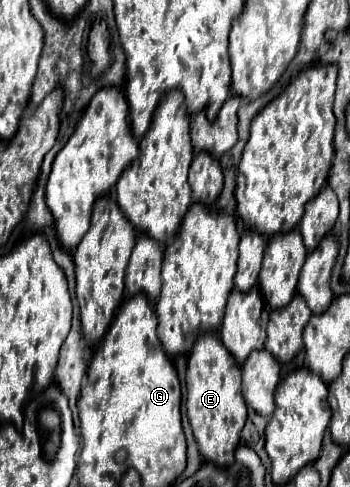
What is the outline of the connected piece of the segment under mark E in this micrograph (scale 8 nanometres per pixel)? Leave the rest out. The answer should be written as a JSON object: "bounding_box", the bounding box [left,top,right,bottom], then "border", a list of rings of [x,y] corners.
{"bounding_box":[187,333,247,467],"border":[[[215,333],[203,335],[195,343],[195,351],[187,363],[187,415],[205,461],[217,467],[235,463],[235,449],[241,439],[241,429],[247,419],[247,405],[241,395],[241,369],[233,363],[229,351]]]}

